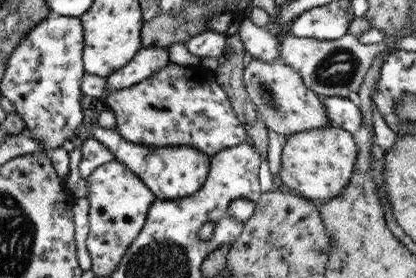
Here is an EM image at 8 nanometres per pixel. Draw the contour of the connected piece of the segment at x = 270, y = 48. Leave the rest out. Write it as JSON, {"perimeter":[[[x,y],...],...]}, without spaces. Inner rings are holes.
{"perimeter":[[[244,18],[238,24],[236,33],[249,58],[262,62],[279,62],[279,38],[269,33],[264,26],[255,26],[250,19]]]}

